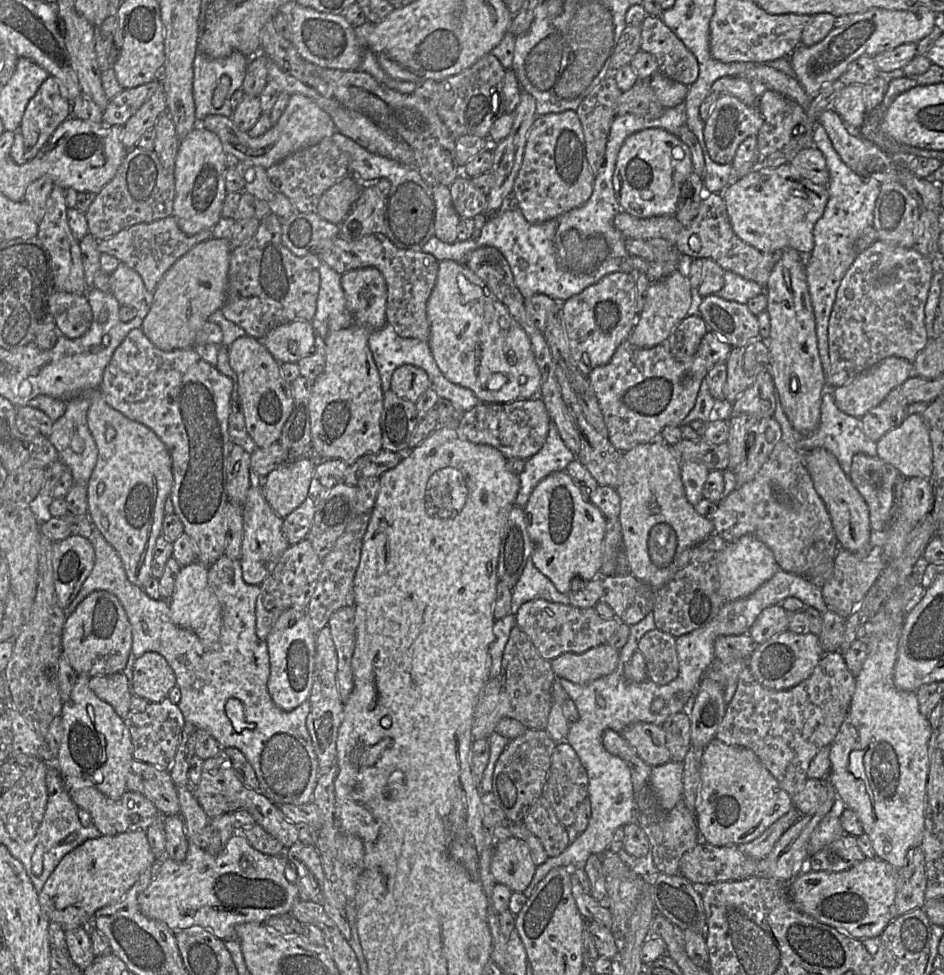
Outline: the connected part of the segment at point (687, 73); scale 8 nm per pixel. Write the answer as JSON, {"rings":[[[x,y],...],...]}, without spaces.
{"rings":[[[650,15],[644,18],[640,50],[654,57],[658,72],[679,83],[691,86],[698,77],[697,59],[661,18]]]}

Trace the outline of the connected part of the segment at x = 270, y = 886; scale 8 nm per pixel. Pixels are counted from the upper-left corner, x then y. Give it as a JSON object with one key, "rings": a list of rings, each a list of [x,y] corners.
{"rings":[[[195,786],[176,788],[180,815],[184,820],[188,838],[187,854],[182,861],[175,861],[168,857],[163,862],[158,875],[153,877],[149,886],[138,896],[138,906],[141,913],[148,918],[164,922],[173,932],[199,926],[209,930],[214,936],[224,941],[236,940],[235,927],[238,924],[265,923],[272,916],[289,913],[294,903],[299,900],[299,893],[297,885],[287,880],[287,869],[290,865],[285,853],[279,855],[264,854],[253,848],[240,832],[234,833],[217,855],[200,848],[195,844],[193,838],[210,822],[210,819],[194,795]]]}

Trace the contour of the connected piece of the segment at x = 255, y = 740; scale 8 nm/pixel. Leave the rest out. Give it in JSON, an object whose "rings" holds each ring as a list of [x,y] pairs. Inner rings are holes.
{"rings":[[[94,528],[88,539],[95,550],[95,565],[78,595],[65,608],[65,615],[68,617],[89,594],[96,590],[107,591],[115,595],[124,608],[131,625],[132,653],[135,657],[138,658],[147,652],[156,652],[161,654],[173,669],[176,684],[181,692],[178,707],[185,721],[194,724],[199,729],[207,730],[217,740],[221,750],[228,747],[239,749],[253,767],[260,791],[276,805],[301,805],[311,802],[319,777],[317,755],[306,726],[311,705],[307,700],[291,711],[284,711],[274,704],[268,692],[267,683],[270,675],[268,646],[266,641],[258,638],[256,634],[256,600],[261,587],[244,582],[240,560],[232,560],[224,554],[208,569],[208,584],[222,605],[219,649],[209,650],[194,632],[179,627],[171,620],[168,600],[154,600],[142,588],[128,580],[118,552],[104,539],[98,529]],[[230,698],[237,698],[243,703],[245,721],[253,723],[255,725],[253,729],[244,729],[242,732],[234,729],[225,710],[226,702]]]}

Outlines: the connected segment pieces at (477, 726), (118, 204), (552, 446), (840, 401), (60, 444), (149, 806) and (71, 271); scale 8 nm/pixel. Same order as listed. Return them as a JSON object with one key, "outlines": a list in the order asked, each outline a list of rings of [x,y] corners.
{"outlines":[[[[515,625],[504,649],[500,674],[489,679],[479,693],[472,721],[473,741],[488,739],[502,718],[517,720],[528,729],[545,730],[556,679],[551,661],[542,658],[529,637]]],[[[137,146],[127,152],[113,179],[106,184],[85,213],[89,233],[98,241],[140,223],[173,215],[175,175],[165,169],[157,154]]],[[[550,421],[543,447],[525,461],[524,469],[519,475],[520,484],[515,504],[524,508],[539,482],[552,473],[565,471],[573,460],[574,454],[566,447],[557,428]]],[[[896,356],[883,359],[879,363],[863,371],[850,382],[832,390],[834,402],[842,412],[861,418],[870,409],[879,405],[889,392],[901,385],[913,375],[912,362]]],[[[75,397],[69,399],[64,415],[53,423],[52,431],[48,436],[48,440],[55,447],[59,459],[71,472],[74,482],[86,486],[98,458],[98,449],[87,422],[90,405],[90,397]]],[[[67,786],[67,788],[73,802],[79,809],[85,809],[90,813],[93,824],[103,835],[113,836],[135,830],[146,831],[161,814],[157,807],[139,792],[127,790],[119,800],[112,800],[94,786],[81,788]]],[[[54,185],[46,203],[46,212],[39,223],[37,237],[46,247],[52,261],[55,290],[71,294],[86,295],[87,286],[84,278],[81,248],[74,236],[67,217],[66,189]]]]}

